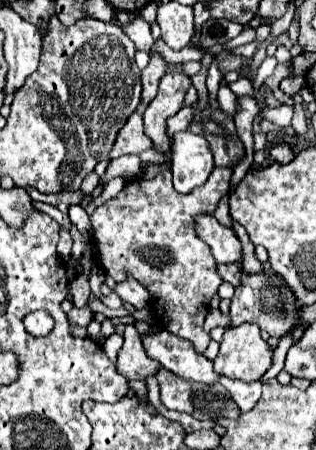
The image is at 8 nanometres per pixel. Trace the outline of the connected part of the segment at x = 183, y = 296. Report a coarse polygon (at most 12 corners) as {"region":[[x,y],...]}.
{"region":[[167,169],[91,213],[97,261],[137,279],[165,330],[203,353],[221,285],[193,219],[231,169],[181,195]]}

